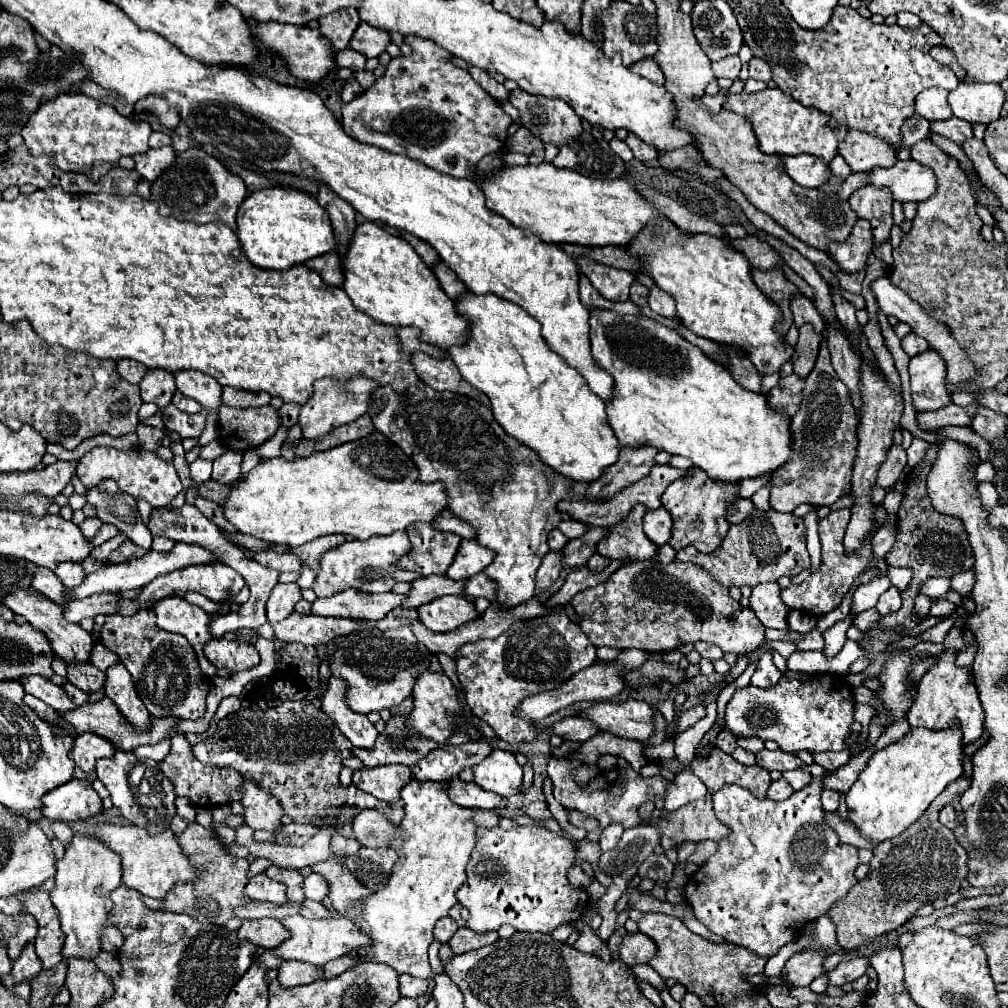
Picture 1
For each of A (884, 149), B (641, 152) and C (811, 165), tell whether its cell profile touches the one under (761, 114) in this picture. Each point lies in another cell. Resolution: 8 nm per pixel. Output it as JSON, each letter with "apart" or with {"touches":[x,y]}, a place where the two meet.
{"A":{"touches":[840,141]},"B":"apart","C":{"touches":[807,154]}}

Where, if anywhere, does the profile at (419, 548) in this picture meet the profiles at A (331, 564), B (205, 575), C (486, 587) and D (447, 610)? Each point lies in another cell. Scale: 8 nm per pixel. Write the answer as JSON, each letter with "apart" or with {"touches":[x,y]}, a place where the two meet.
{"A":{"touches":[405,553]},"B":"apart","C":"apart","D":"apart"}

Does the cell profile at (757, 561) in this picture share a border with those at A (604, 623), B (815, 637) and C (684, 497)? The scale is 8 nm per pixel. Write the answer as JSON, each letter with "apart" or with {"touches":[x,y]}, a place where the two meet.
{"A":{"touches":[703,569]},"B":"apart","C":{"touches":[700,550]}}

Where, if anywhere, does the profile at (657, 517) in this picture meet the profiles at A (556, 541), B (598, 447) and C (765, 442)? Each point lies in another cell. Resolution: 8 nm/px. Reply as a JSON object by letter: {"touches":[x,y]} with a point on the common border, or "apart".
{"A":"apart","B":"apart","C":"apart"}

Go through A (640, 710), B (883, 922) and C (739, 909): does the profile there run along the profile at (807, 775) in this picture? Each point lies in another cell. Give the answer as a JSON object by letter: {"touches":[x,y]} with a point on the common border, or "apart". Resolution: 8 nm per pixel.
{"A":"apart","B":"apart","C":{"touches":[809,783]}}

